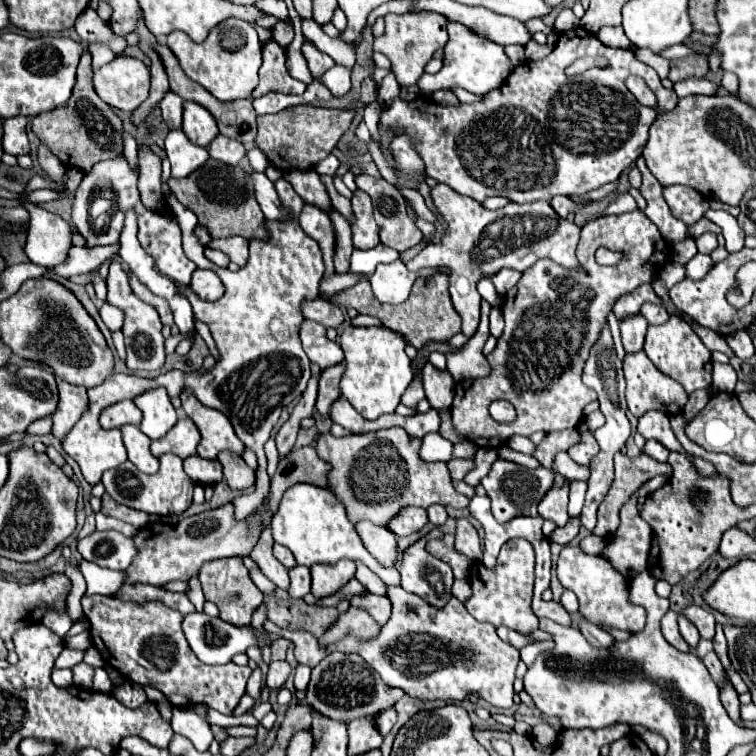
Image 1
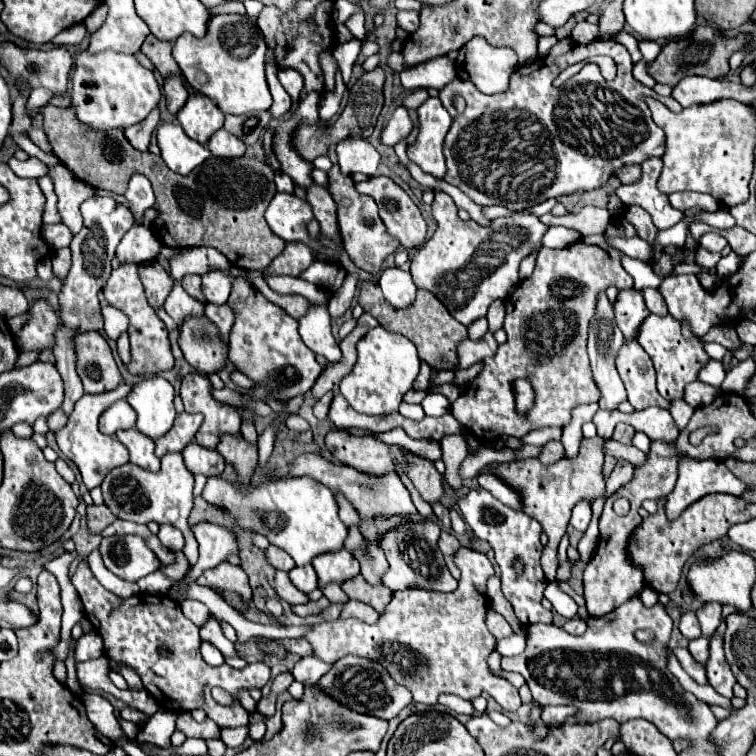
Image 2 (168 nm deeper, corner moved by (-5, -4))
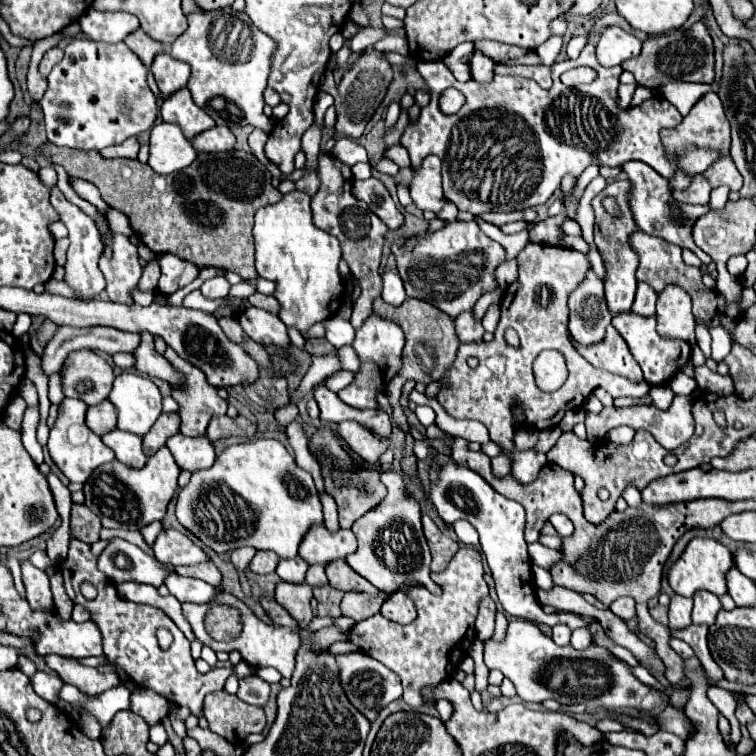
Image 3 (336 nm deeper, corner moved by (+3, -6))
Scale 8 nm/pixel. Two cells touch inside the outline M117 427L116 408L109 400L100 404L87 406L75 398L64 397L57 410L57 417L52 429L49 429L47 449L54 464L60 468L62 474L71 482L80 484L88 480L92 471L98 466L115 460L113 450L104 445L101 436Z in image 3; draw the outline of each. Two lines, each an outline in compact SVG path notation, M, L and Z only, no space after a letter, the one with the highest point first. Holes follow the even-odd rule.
M64 397L64 400L58 405L54 426L49 429L47 449L50 458L70 483L84 483L92 475L95 468L105 464L105 462L115 460L113 450L104 445L101 436L94 434L86 426L85 417L88 407L84 402L76 401L75 398Z
M104 400L100 404L89 406L86 409L86 426L94 434L103 436L106 432L111 432L117 427L116 408L109 400Z

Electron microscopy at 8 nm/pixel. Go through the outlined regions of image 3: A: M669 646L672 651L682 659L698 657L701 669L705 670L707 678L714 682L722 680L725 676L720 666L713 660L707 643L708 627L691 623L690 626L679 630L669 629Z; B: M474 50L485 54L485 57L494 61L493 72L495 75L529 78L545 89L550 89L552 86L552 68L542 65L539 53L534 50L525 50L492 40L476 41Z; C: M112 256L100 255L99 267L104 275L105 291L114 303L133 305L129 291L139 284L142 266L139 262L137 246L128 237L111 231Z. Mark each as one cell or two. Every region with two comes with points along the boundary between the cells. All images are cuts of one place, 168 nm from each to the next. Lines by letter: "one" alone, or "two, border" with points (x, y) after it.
A: two, border (671, 638), (675, 637), (684, 641), (694, 652), (695, 656)
B: two, border (495, 63), (518, 64), (541, 65)
C: one

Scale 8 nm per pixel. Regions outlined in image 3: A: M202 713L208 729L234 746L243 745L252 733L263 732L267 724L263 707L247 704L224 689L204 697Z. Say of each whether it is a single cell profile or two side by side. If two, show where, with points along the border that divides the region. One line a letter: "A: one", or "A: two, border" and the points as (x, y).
A: one

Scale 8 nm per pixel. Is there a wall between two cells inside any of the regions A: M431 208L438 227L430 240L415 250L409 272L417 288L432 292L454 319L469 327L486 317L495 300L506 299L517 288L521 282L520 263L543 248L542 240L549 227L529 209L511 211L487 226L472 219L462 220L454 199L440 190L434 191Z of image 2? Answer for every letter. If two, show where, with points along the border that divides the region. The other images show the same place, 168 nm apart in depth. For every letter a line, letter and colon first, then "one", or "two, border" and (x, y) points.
A: one

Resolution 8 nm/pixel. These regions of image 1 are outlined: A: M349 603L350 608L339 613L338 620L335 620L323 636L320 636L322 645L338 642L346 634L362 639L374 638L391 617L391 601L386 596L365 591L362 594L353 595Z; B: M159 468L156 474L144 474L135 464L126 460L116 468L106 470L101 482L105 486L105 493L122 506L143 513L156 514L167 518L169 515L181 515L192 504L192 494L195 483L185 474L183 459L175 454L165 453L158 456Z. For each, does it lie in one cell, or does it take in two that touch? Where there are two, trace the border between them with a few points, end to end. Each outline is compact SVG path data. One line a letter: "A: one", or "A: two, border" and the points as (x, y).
A: two, border (350, 605), (363, 608), (381, 626)
B: one

